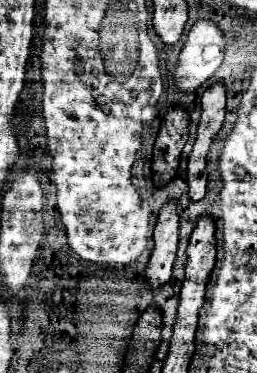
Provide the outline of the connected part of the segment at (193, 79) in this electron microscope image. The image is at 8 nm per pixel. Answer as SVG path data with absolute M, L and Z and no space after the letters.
M200 19L188 33L184 49L178 57L176 87L194 91L204 85L224 61L226 37L224 31L210 19Z

